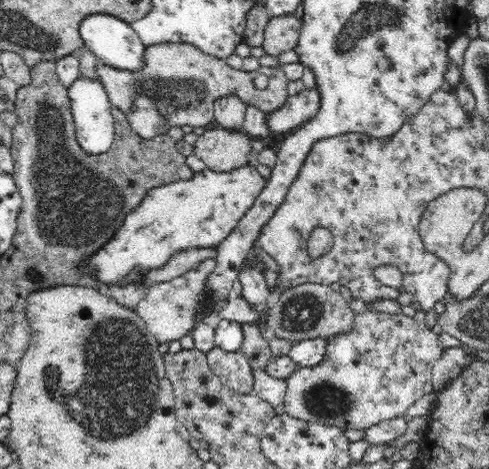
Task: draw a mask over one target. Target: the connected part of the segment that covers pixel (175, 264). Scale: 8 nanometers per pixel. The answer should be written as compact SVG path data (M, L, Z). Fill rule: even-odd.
M190 247L186 251L176 251L166 265L162 265L160 269L148 271L142 283L130 283L130 285L124 285L124 287L108 287L108 289L100 289L100 293L104 297L114 299L118 305L124 305L124 307L136 311L138 305L140 305L140 301L144 301L146 293L154 285L172 281L176 277L182 277L190 269L196 269L204 259L216 259L216 257L218 257L216 247L214 249Z

